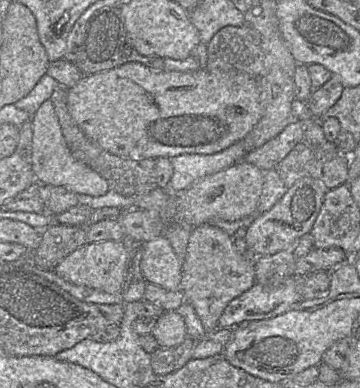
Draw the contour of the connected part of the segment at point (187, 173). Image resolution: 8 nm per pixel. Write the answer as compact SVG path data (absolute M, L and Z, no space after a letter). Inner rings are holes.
M241 140L215 154L182 154L169 158L173 165L173 175L163 189L173 193L182 192L198 179L216 174L243 160L247 154Z

